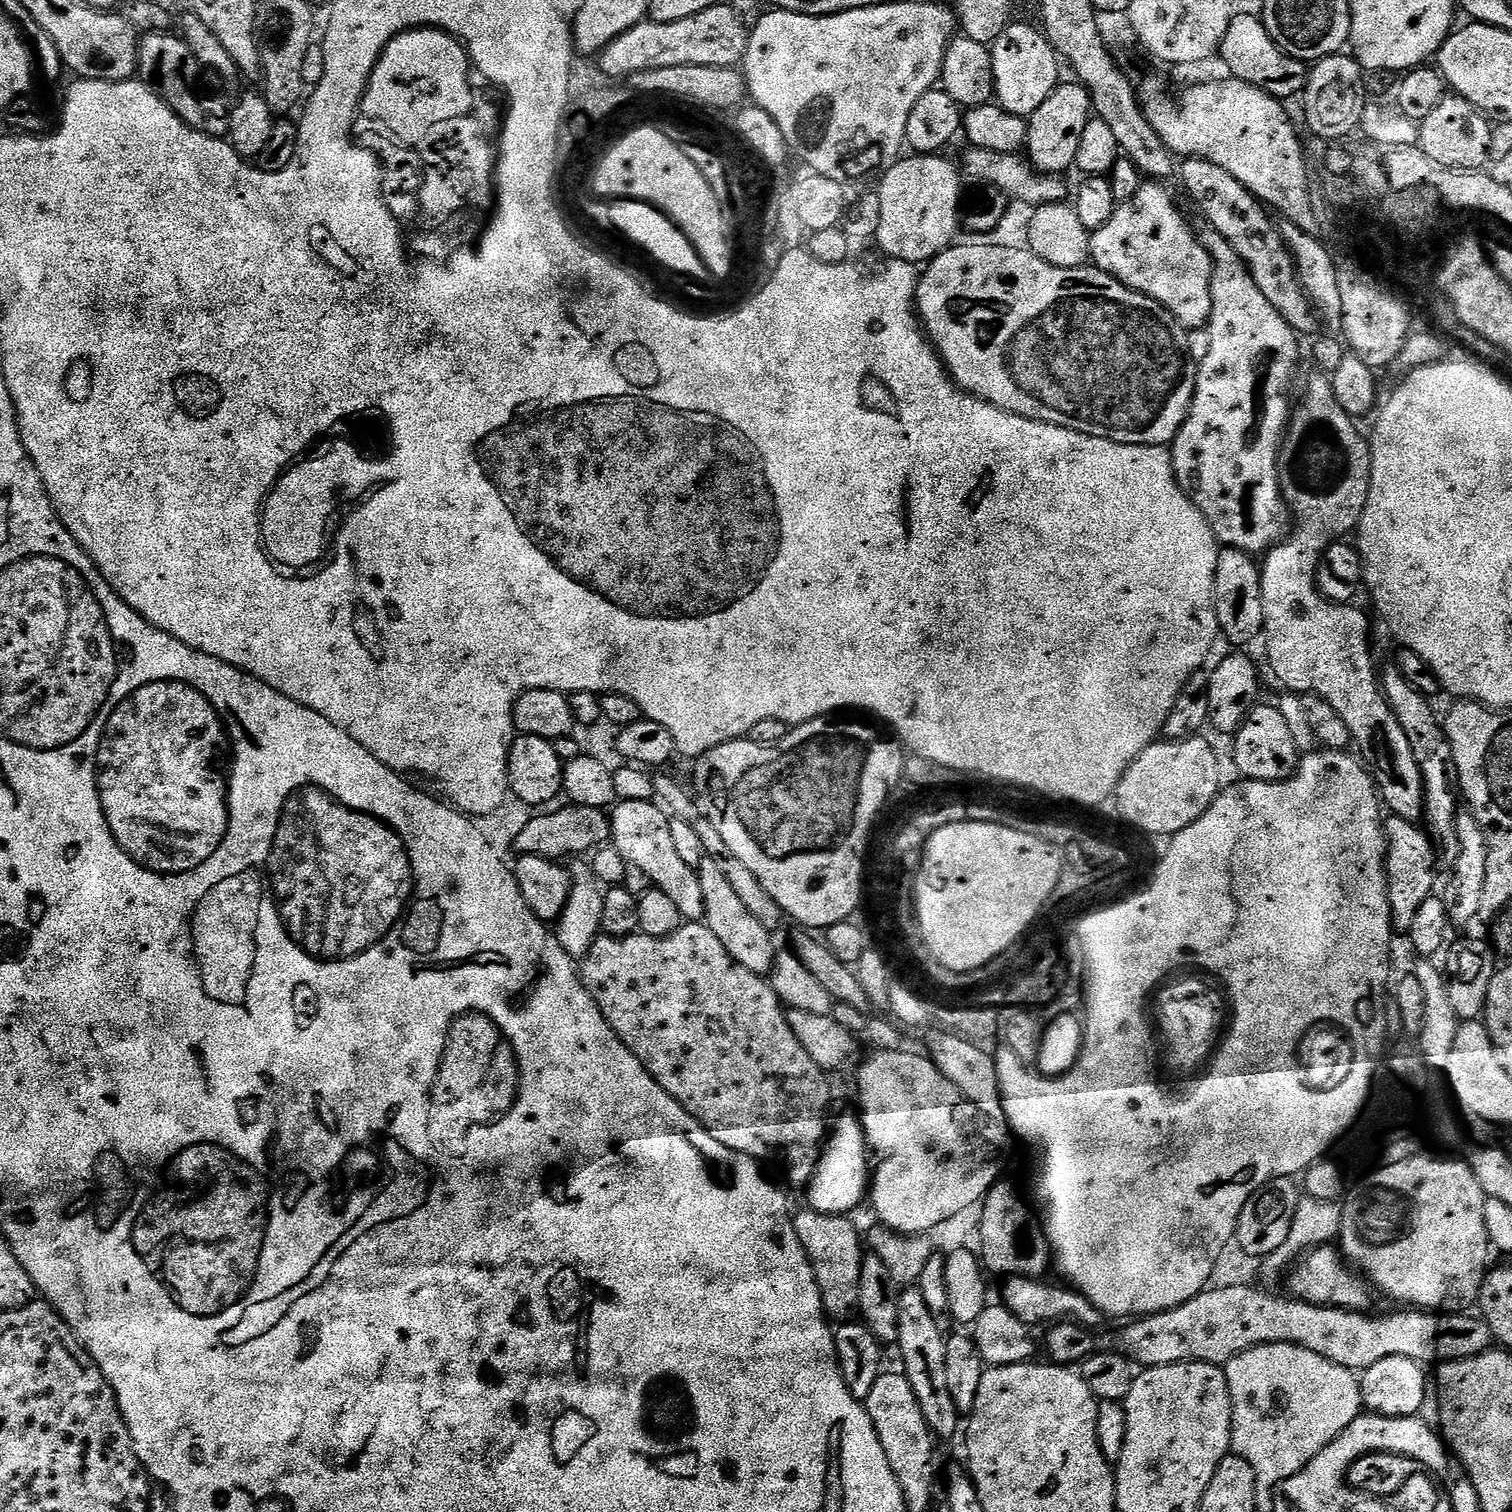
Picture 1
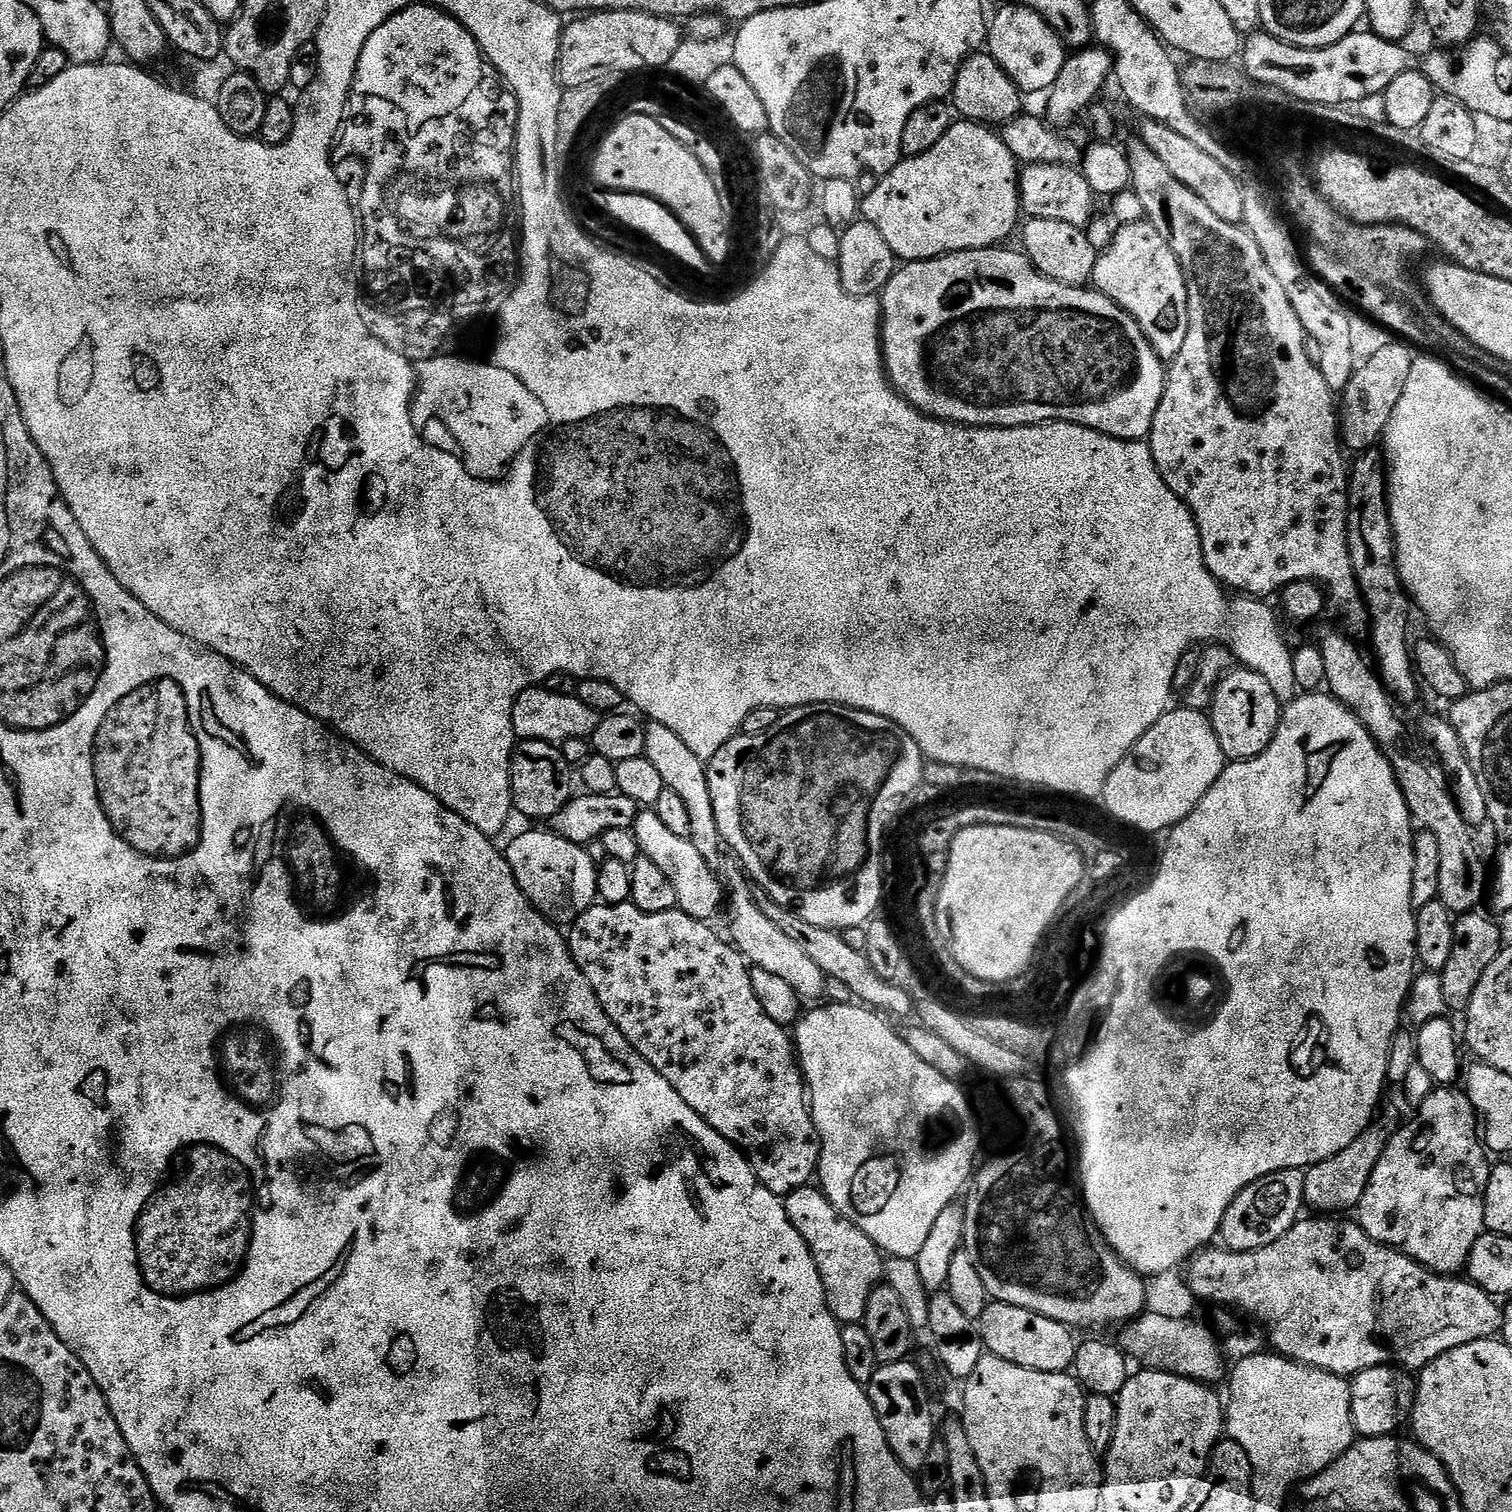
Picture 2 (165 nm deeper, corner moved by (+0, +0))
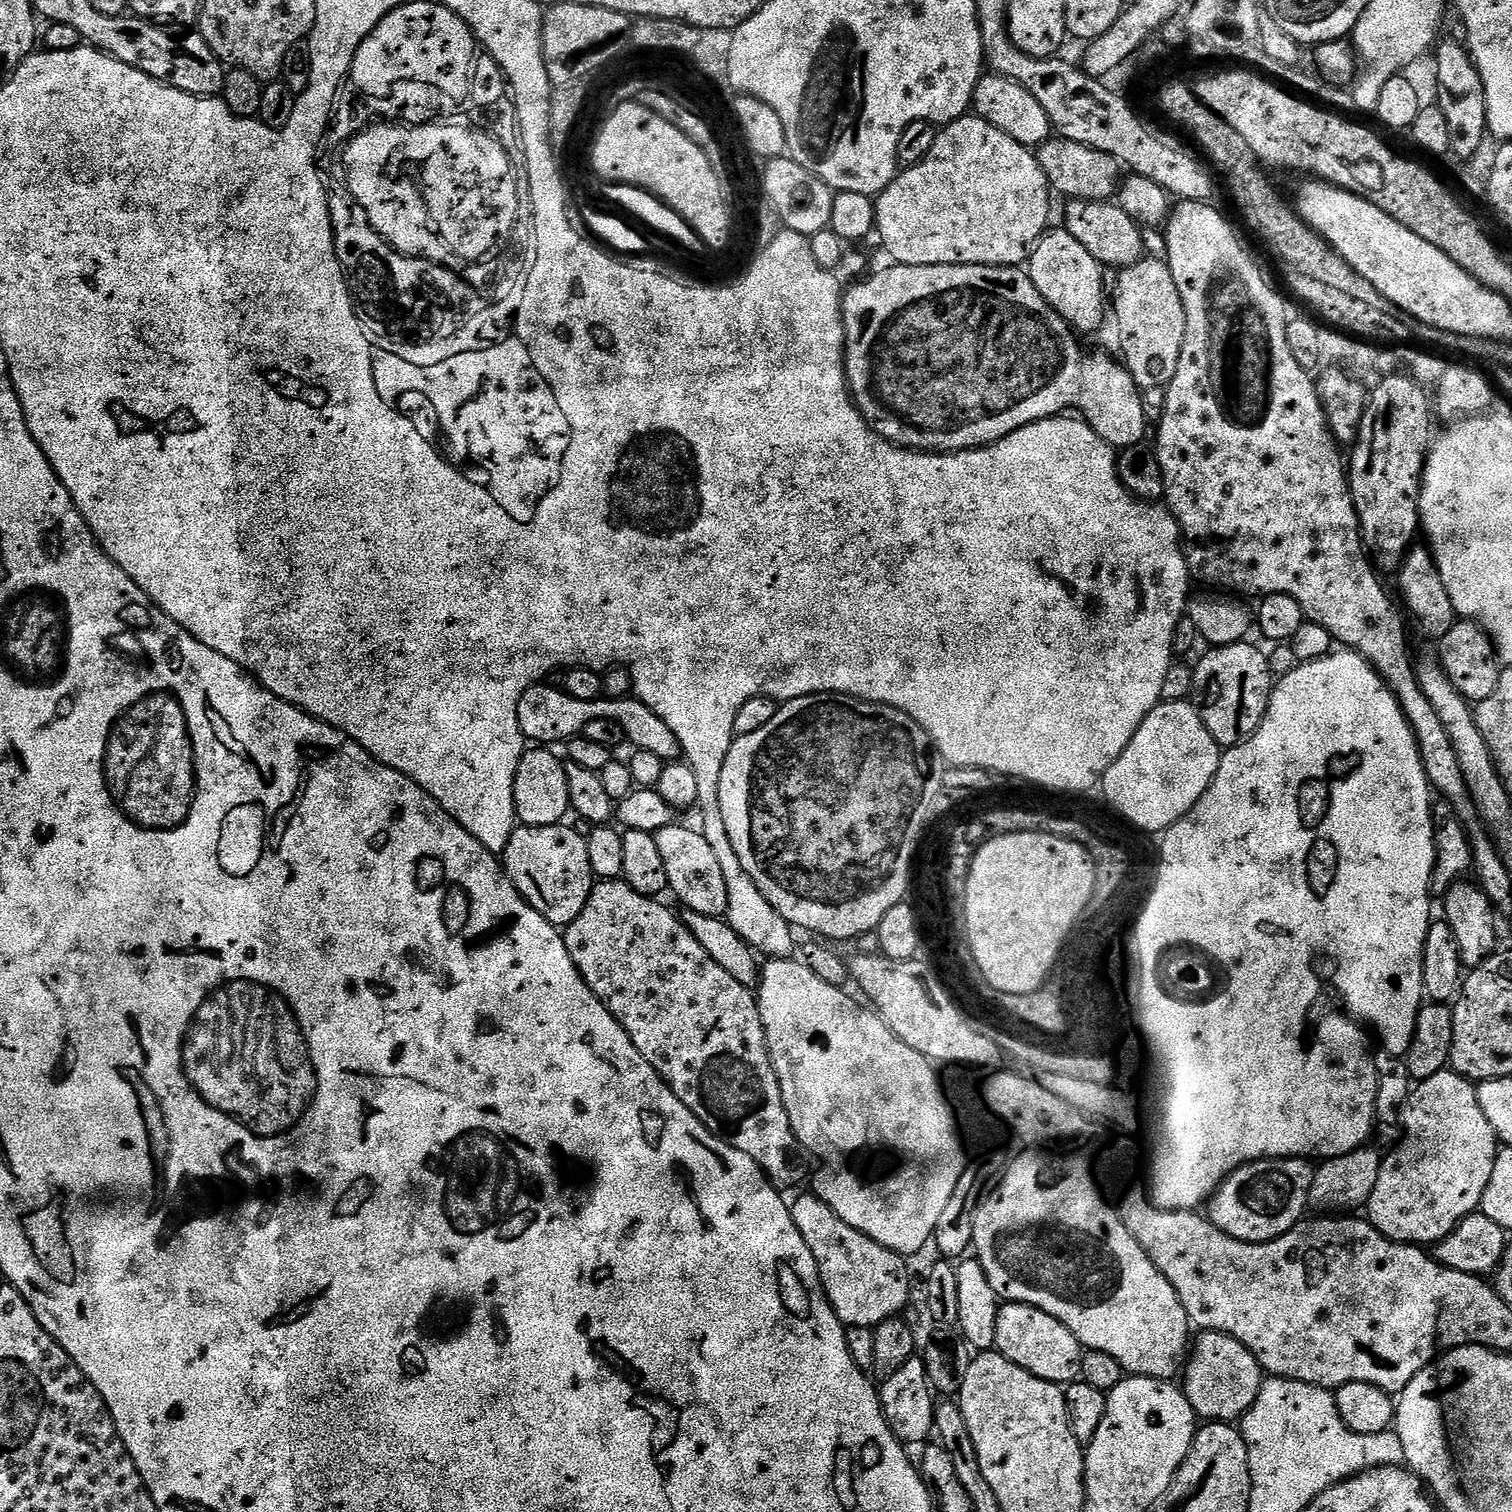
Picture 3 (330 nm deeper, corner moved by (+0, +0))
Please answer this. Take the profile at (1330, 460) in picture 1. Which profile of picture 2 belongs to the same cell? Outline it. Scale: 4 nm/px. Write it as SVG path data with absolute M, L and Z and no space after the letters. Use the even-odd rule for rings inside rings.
M1332 632L1318 644L1325 662L1324 684L1327 691L1337 700L1341 700L1366 726L1366 730L1370 730L1370 734L1384 751L1384 757L1392 763L1396 781L1406 798L1406 806L1410 810L1415 827L1429 832L1438 842L1437 894L1442 906L1446 906L1454 914L1471 913L1480 908L1480 899L1483 896L1485 899L1486 889L1490 884L1489 873L1488 876L1484 873L1484 864L1476 853L1476 840L1472 837L1473 825L1467 824L1462 818L1445 781L1439 775L1436 777L1416 757L1415 750L1408 745L1408 740L1404 737L1404 724L1396 713L1397 705L1393 697L1384 688L1373 665L1368 665L1355 644L1347 640L1350 639L1347 635L1344 636Z

